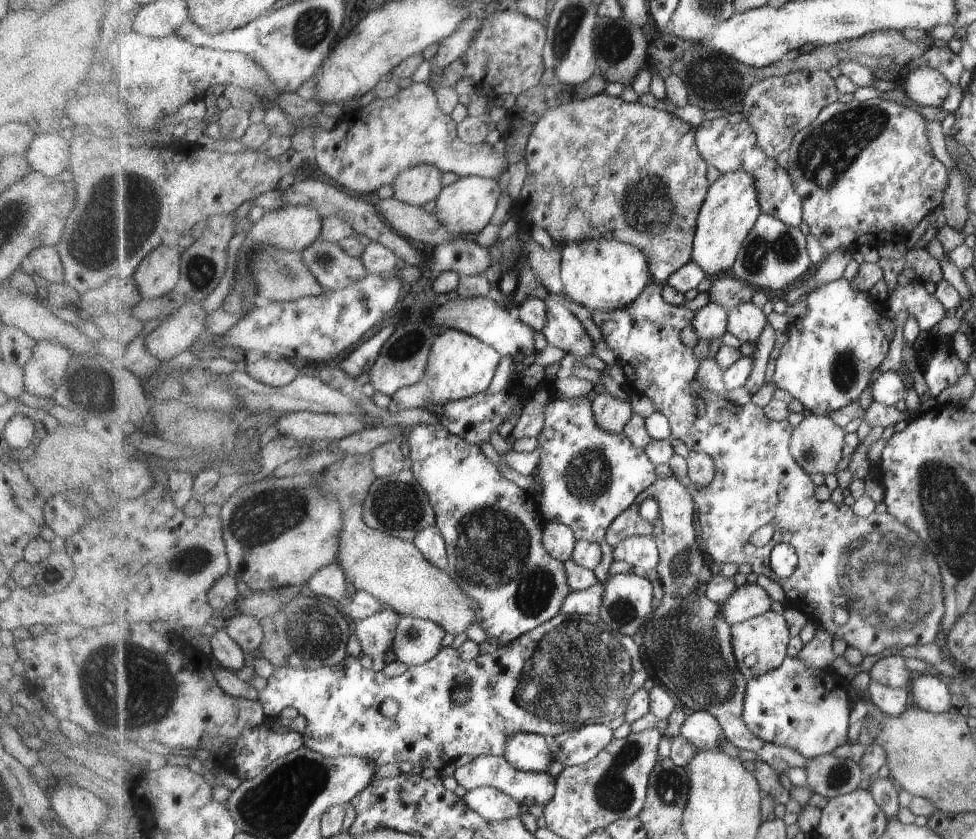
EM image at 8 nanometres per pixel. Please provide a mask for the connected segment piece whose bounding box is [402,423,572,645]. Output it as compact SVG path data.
M415 424L408 426L410 432L406 433L403 438L403 442L406 442L404 447L409 453L409 457L412 460L412 468L414 477L419 481L419 484L425 489L425 492L429 495L431 504L436 512L436 527L439 532L442 532L443 538L446 540L448 550L448 567L447 572L459 582L460 587L464 590L465 594L469 595L469 598L474 600L476 614L478 620L476 624L481 627L488 637L495 638L498 645L511 644L514 640L523 636L526 632L532 631L540 624L551 620L554 616L557 616L562 612L565 599L571 594L572 590L568 583L568 574L563 561L557 560L544 545L544 526L547 523L547 518L541 512L540 504L536 501L535 496L529 490L519 488L517 484L507 480L505 476L501 476L497 465L483 452L479 446L471 444L468 440L449 432L448 428L445 428L443 424L437 425L419 425Z

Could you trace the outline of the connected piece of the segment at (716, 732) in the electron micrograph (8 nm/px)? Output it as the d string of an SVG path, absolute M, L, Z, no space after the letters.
M707 711L691 713L682 726L682 735L701 751L719 751L726 738L719 719Z

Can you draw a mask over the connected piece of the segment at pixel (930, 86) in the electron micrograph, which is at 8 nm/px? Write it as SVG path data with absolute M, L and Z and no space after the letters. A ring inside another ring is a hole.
M929 67L905 73L902 82L905 96L921 106L941 108L952 89L952 84L941 72Z

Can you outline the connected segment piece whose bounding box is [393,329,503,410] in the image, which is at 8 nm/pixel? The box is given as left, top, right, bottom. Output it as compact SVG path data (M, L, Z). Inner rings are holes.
M443 329L438 332L437 340L432 344L428 358L427 374L417 384L403 387L397 391L393 399L397 408L433 408L449 401L458 401L467 397L484 393L497 372L497 366L503 355L485 341L453 329Z

